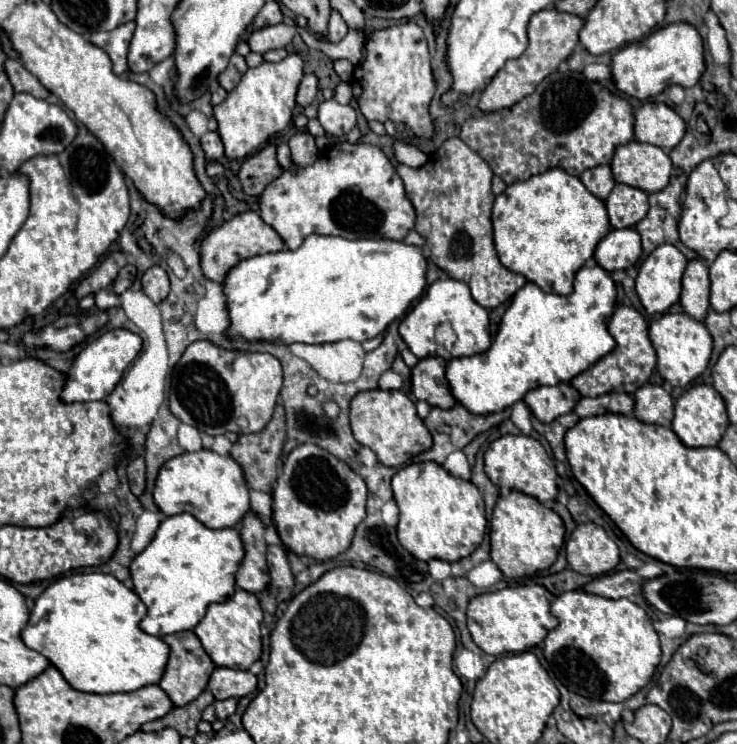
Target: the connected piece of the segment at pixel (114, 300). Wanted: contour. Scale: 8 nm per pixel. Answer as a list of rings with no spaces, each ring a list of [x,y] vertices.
[[[99,291],[95,295],[95,305],[99,309],[111,309],[111,307],[119,307],[121,305],[121,297],[115,295],[113,291]]]

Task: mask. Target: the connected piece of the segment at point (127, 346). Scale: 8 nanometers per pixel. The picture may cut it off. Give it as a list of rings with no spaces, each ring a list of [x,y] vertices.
[[[113,329],[91,341],[73,361],[71,371],[67,373],[67,383],[61,391],[61,401],[73,403],[73,401],[97,401],[105,399],[121,381],[121,375],[125,373],[127,365],[137,357],[141,351],[141,337],[137,333],[131,333],[127,329]]]

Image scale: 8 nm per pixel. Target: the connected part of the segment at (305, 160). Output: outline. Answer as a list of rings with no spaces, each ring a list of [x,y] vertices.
[[[299,131],[289,139],[289,147],[291,147],[291,159],[295,165],[305,167],[305,165],[313,165],[313,161],[317,161],[319,157],[319,149],[315,145],[315,137],[307,131]]]

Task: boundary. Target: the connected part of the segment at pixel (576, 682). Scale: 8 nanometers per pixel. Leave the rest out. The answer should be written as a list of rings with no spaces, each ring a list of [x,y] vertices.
[[[583,589],[555,597],[551,613],[559,619],[557,629],[545,637],[545,659],[555,677],[573,693],[597,701],[625,701],[641,691],[661,661],[659,635],[647,613],[629,599],[607,599]]]

